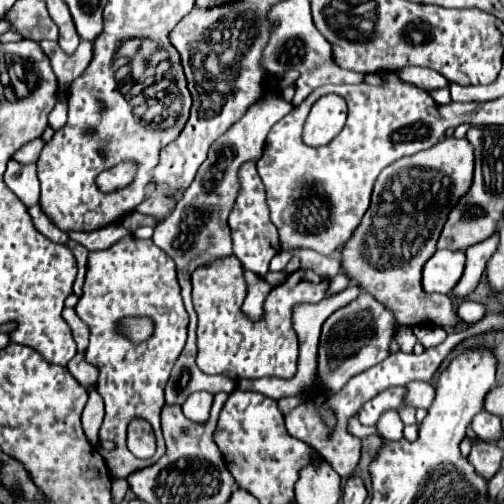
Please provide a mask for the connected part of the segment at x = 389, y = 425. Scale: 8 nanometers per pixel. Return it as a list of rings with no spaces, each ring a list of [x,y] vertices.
[[[388,409],[380,415],[378,423],[376,423],[376,433],[378,437],[382,439],[388,439],[388,441],[398,441],[402,439],[402,429],[404,429],[404,423],[400,419],[400,413],[396,409]]]

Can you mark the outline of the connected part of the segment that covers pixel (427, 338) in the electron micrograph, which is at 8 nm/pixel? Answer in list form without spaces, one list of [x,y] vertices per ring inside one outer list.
[[[414,325],[414,335],[418,337],[418,343],[422,343],[424,347],[434,347],[438,343],[442,343],[446,339],[446,331],[442,327],[436,325]]]

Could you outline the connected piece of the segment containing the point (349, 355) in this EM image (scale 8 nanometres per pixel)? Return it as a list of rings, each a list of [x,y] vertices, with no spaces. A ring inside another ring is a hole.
[[[368,293],[358,295],[346,307],[334,311],[322,325],[320,349],[318,349],[318,375],[324,389],[336,393],[354,375],[378,365],[388,357],[388,345],[396,329],[396,319],[382,303],[376,303]]]

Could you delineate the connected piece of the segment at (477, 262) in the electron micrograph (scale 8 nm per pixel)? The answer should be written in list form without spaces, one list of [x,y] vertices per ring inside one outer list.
[[[498,231],[494,235],[490,235],[486,241],[470,245],[464,251],[466,253],[466,269],[464,269],[462,279],[458,281],[458,285],[452,291],[456,297],[466,297],[470,291],[474,291],[478,279],[484,273],[488,257],[492,257],[492,253],[496,251],[496,247],[498,247]]]

